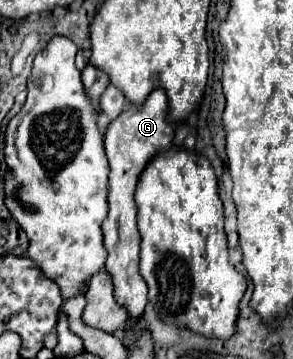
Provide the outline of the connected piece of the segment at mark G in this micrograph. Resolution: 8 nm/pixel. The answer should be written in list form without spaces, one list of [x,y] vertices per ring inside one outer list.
[[[163,88],[153,90],[143,104],[131,104],[123,110],[105,132],[105,152],[109,158],[109,214],[103,220],[103,244],[107,248],[105,268],[115,284],[115,298],[119,304],[125,304],[129,318],[137,320],[147,306],[147,284],[139,274],[139,244],[141,236],[137,230],[137,206],[133,200],[135,184],[145,168],[145,164],[159,152],[171,146],[175,134],[175,124],[169,120],[169,102]]]

